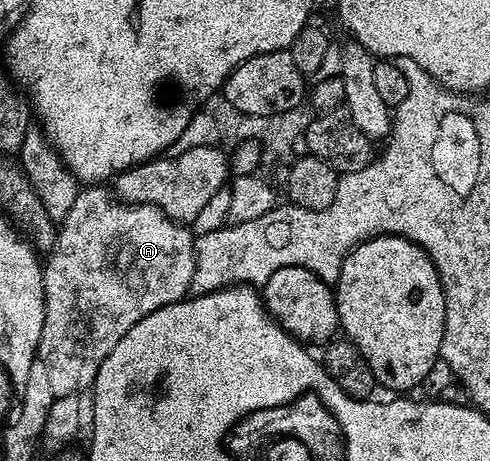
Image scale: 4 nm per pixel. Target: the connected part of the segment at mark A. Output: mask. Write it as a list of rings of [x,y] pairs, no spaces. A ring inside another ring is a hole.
[[[84,186],[74,198],[74,206],[70,206],[70,214],[66,214],[64,220],[59,221],[55,229],[56,241],[52,244],[51,252],[47,253],[43,261],[44,269],[44,321],[42,322],[42,338],[38,349],[38,358],[46,366],[46,374],[50,381],[50,390],[54,390],[56,396],[74,396],[91,389],[94,378],[98,374],[98,366],[108,359],[110,350],[118,346],[118,341],[126,338],[130,326],[138,326],[146,314],[154,314],[162,306],[179,304],[189,295],[192,286],[192,271],[194,270],[194,258],[196,257],[196,245],[193,233],[188,233],[183,223],[174,221],[169,216],[159,212],[149,204],[126,204],[114,198],[111,191],[104,186]]]

